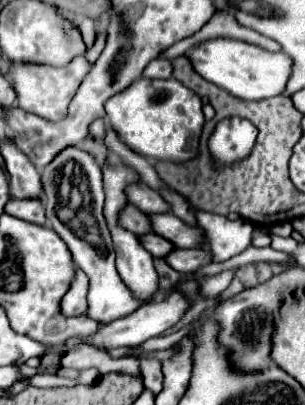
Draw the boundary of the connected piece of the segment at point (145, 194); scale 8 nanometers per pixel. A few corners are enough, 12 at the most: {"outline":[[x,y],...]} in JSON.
{"outline":[[145,182],[127,188],[127,198],[145,214],[169,214],[171,206]]}

